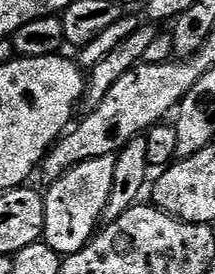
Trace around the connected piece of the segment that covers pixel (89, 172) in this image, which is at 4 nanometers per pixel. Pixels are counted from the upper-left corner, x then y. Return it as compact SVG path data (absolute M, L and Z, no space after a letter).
M115 155L81 161L81 165L69 169L57 182L46 188L48 191L45 191L43 201L45 205L43 239L59 256L66 257L77 253L95 238L97 228L103 219L103 210L109 201L109 193L113 189L114 164Z

